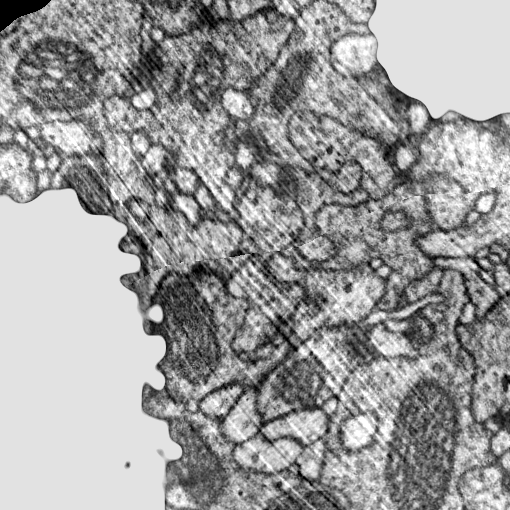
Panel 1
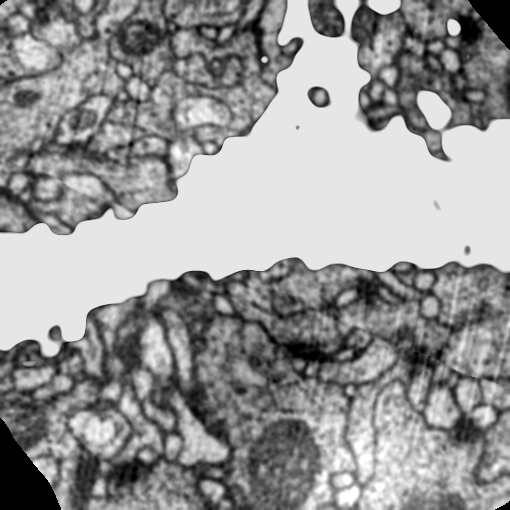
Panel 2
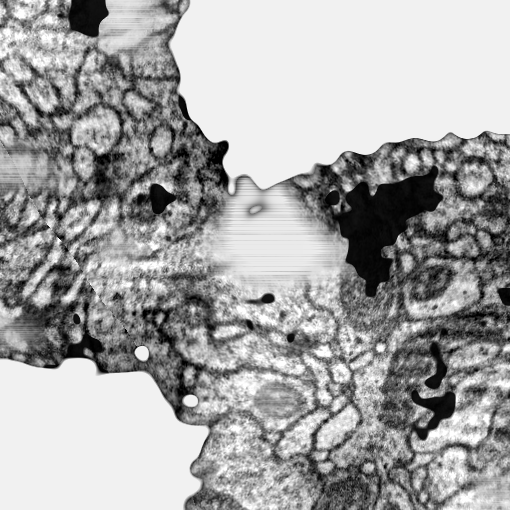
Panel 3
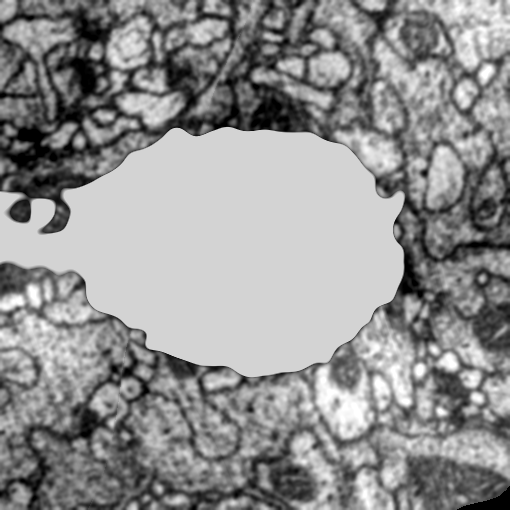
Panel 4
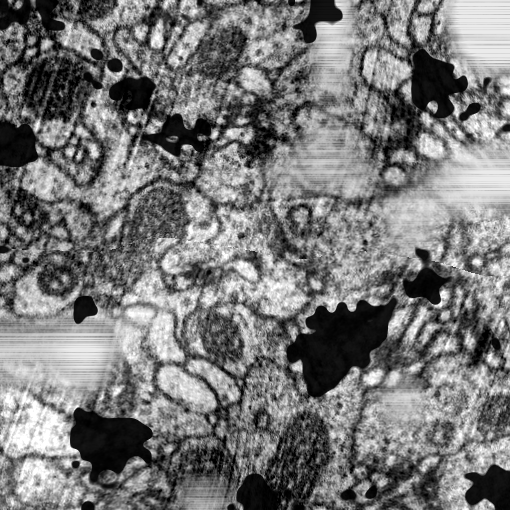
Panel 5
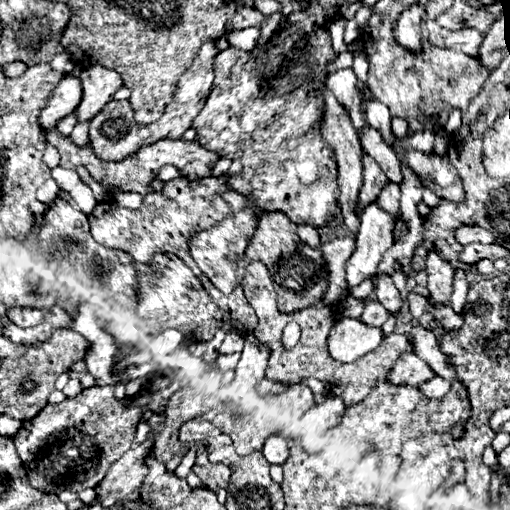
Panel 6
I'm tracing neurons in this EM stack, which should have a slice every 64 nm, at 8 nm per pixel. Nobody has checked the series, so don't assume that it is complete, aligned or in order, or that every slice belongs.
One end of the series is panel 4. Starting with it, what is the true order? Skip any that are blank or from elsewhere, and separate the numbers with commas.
4, 2, 6, 3, 5, 1

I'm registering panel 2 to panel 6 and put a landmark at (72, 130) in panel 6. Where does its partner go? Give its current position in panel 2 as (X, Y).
(419, 339)

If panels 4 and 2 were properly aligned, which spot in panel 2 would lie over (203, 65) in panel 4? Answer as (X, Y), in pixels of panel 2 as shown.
(118, 338)

